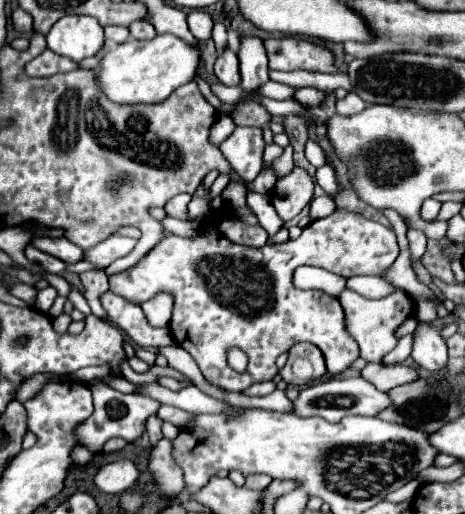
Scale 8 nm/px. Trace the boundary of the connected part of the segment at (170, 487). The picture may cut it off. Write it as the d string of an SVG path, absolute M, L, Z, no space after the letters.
M161 440L151 456L149 456L149 470L155 478L155 482L159 484L159 492L167 494L167 496L179 496L185 480L183 480L183 472L177 466L177 462L173 460L173 444L169 440Z

